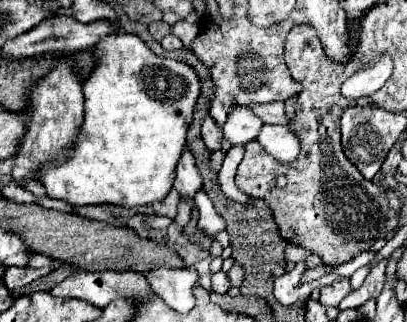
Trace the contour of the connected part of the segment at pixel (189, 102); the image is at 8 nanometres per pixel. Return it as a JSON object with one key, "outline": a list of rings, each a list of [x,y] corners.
{"outline":[[[125,31],[103,37],[91,49],[91,57],[95,67],[83,79],[85,115],[79,135],[67,157],[47,161],[41,169],[37,169],[37,181],[45,187],[49,197],[63,199],[69,205],[111,203],[137,207],[165,199],[173,187],[175,165],[179,161],[179,153],[185,149],[185,133],[191,123],[195,101],[199,97],[197,73],[185,63],[155,55],[137,35]]]}

